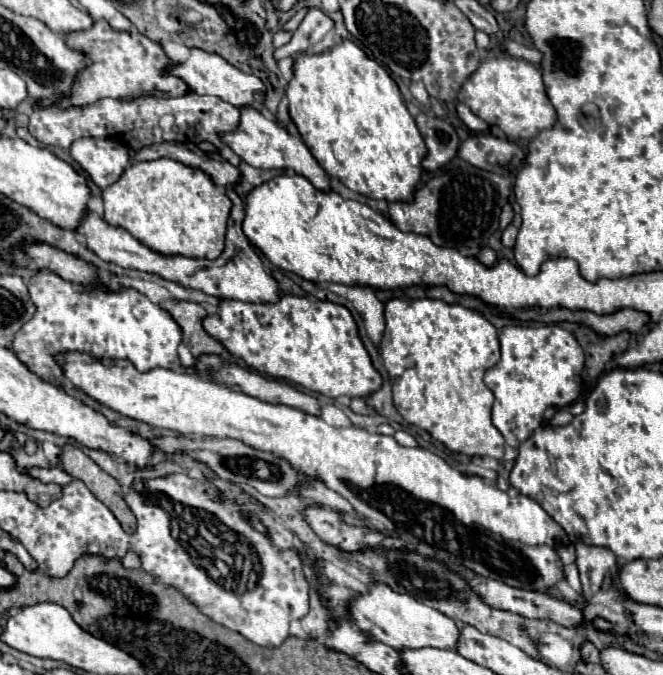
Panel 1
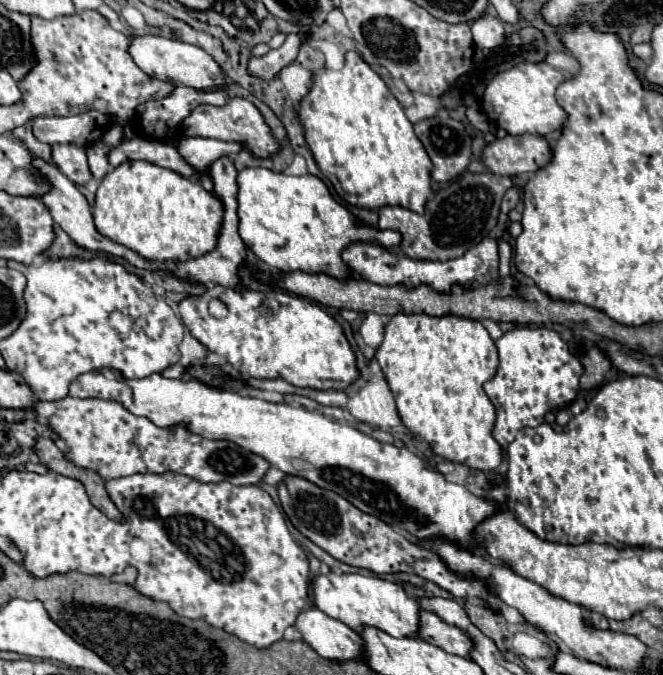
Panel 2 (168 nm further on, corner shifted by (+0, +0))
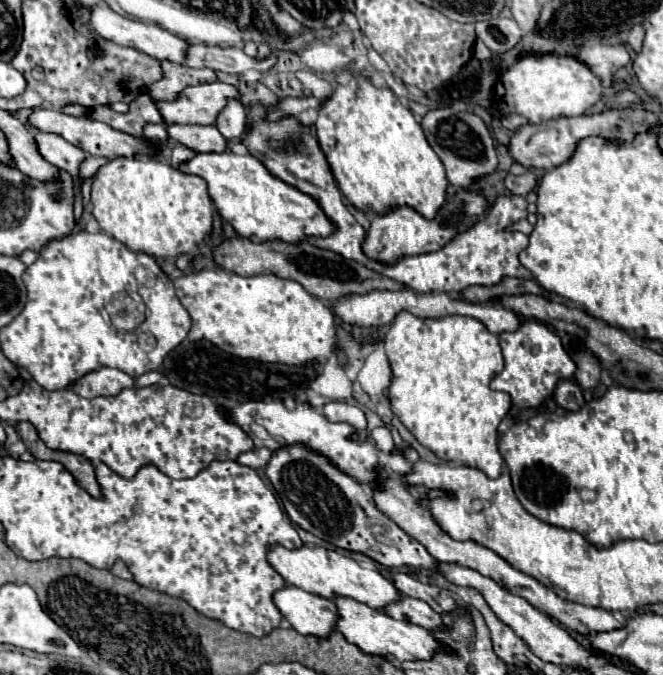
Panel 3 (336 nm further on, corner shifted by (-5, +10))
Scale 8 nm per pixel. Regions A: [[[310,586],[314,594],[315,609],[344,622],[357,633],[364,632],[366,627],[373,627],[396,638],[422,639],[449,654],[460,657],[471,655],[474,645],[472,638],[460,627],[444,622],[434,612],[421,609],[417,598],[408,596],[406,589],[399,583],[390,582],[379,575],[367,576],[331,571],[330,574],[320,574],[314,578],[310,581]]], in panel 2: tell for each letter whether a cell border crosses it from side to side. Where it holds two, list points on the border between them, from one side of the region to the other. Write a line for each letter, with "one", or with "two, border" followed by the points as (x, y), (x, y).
A: two, border (421, 609), (419, 612), (419, 622), (421, 624), (419, 626), (419, 637)

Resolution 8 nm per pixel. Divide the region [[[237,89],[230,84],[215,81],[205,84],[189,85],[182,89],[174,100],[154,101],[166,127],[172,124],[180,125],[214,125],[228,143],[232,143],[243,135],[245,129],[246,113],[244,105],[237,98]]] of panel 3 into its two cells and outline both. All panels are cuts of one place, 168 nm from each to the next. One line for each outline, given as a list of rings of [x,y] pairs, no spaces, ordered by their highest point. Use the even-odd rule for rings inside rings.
[[[215,81],[189,85],[174,100],[159,100],[154,104],[166,127],[172,124],[210,126],[215,124],[217,114],[230,97],[238,97],[237,89]]]
[[[230,97],[225,107],[217,114],[215,128],[221,132],[228,143],[232,143],[243,135],[245,129],[246,113],[240,99]]]

